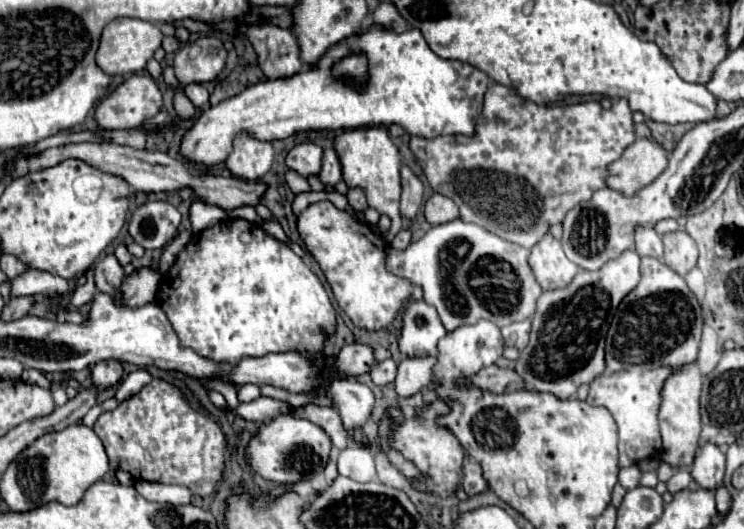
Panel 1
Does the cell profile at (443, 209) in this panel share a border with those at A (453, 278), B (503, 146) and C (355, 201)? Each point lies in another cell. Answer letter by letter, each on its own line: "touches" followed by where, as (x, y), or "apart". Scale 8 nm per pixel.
A: touches (444, 222)
B: touches (452, 200)
C: apart

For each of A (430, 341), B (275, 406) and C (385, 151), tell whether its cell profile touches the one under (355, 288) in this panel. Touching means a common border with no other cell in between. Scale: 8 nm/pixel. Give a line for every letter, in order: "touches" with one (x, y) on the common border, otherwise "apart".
A: touches (405, 307)
B: apart
C: touches (383, 240)

